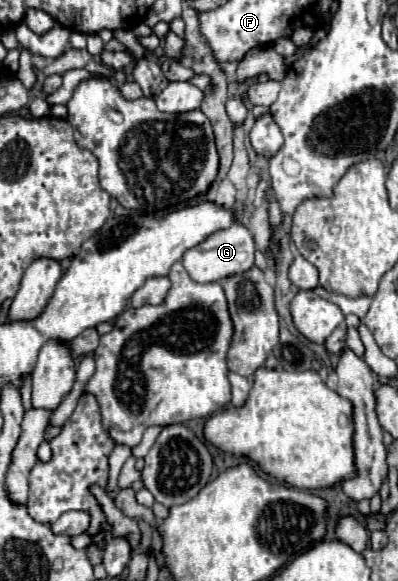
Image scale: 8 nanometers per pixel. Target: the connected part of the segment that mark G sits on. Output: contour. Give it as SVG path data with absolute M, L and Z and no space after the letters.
M234 223L228 229L216 231L214 235L210 235L200 245L188 249L182 257L182 265L188 271L188 275L198 283L222 281L228 275L244 273L254 265L254 239L252 239L252 233L240 223Z

